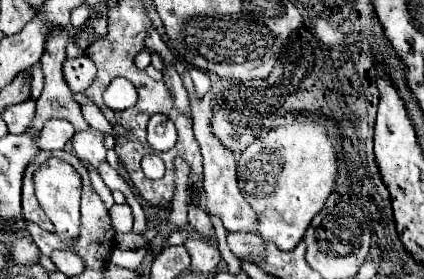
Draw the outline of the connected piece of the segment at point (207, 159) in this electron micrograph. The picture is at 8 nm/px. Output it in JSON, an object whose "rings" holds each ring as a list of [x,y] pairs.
{"rings":[[[189,73],[181,75],[183,85],[189,93],[189,101],[191,101],[191,113],[193,113],[193,129],[195,129],[195,139],[199,141],[201,153],[203,153],[203,173],[205,173],[205,193],[207,193],[207,207],[209,213],[219,217],[225,225],[227,231],[247,231],[247,233],[257,233],[257,215],[253,213],[251,205],[243,199],[239,185],[237,185],[237,165],[235,165],[235,157],[233,153],[229,153],[211,133],[209,129],[209,121],[211,121],[211,113],[201,105],[201,99],[195,95],[195,87],[193,81],[189,77]]]}

